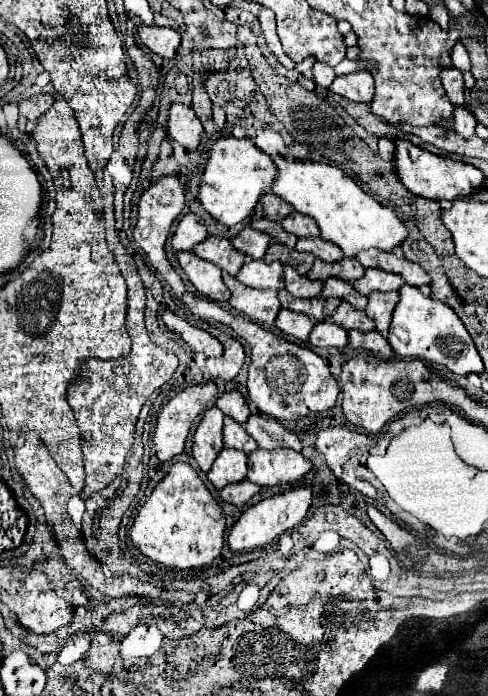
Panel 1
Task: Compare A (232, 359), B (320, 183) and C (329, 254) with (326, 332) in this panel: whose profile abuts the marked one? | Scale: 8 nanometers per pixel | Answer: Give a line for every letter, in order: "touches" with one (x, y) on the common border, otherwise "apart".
A: apart
B: apart
C: apart

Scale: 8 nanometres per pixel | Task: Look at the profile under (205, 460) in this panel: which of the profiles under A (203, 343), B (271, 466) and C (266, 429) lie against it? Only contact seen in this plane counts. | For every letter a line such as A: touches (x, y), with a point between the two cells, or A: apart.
A: apart
B: apart
C: apart

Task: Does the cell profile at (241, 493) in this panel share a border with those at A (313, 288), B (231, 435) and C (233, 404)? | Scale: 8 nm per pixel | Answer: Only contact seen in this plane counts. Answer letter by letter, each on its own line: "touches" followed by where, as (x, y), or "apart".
A: apart
B: apart
C: apart

